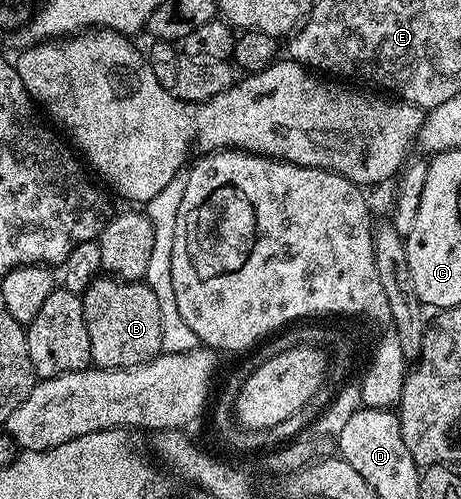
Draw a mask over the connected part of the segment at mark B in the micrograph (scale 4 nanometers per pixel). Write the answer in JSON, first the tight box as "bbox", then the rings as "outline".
{"bbox":[81,277,161,368],"outline":[[[98,277],[81,293],[81,298],[85,329],[89,329],[91,362],[96,368],[131,368],[147,363],[161,354],[161,308],[147,282]]]}

